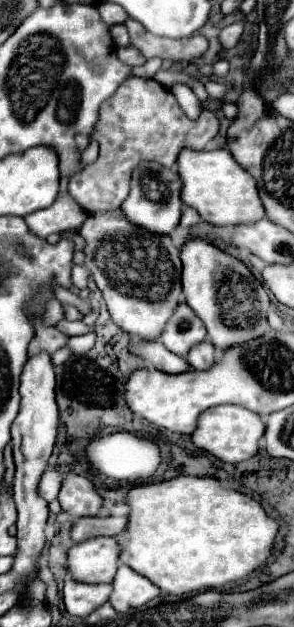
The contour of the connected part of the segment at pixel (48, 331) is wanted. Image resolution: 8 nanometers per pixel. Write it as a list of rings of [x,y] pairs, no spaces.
[[[36,326],[36,336],[34,340],[30,342],[28,346],[28,354],[40,354],[40,352],[46,352],[46,354],[54,354],[56,350],[60,350],[62,346],[66,346],[68,342],[68,336],[62,334],[60,330],[56,328],[46,328],[46,326]]]

